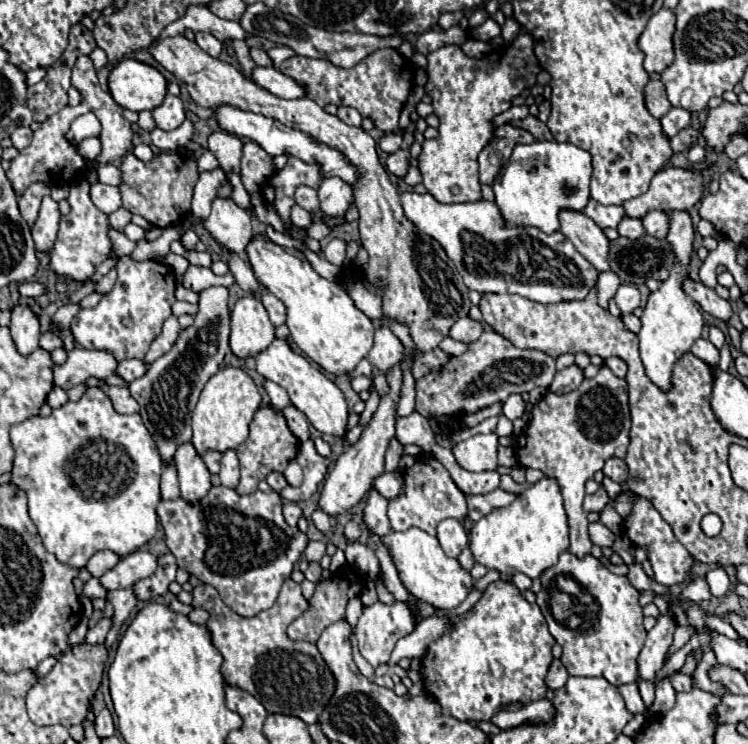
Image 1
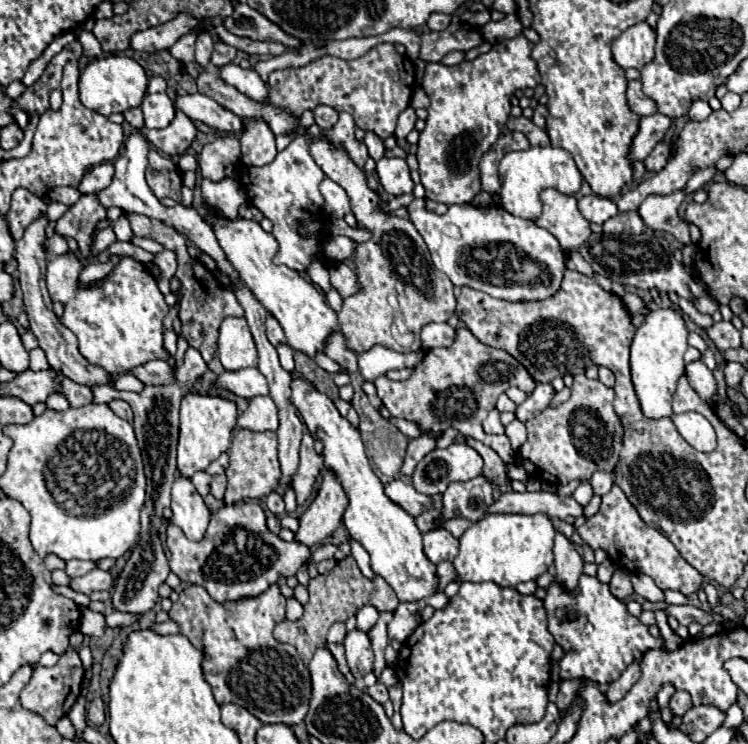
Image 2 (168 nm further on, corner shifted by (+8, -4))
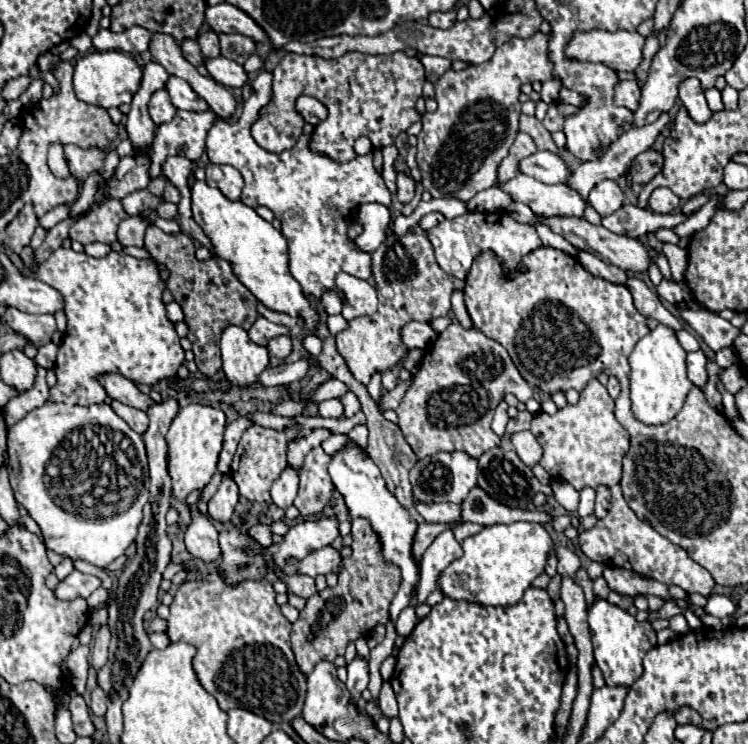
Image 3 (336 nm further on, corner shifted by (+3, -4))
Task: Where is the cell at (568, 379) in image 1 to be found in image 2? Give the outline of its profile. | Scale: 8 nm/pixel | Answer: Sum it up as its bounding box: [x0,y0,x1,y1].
[515,384,553,422]

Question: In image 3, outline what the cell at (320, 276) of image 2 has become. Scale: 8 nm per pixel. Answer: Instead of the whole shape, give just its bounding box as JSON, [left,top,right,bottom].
[321,290,342,314]

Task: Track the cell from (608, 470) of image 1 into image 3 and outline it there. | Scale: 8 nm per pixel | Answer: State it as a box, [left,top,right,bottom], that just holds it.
[596,486,610,518]

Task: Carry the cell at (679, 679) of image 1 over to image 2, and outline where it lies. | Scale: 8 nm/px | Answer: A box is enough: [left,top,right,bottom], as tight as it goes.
[669,690,693,716]

